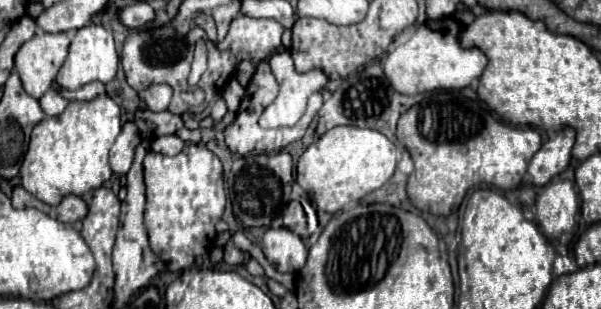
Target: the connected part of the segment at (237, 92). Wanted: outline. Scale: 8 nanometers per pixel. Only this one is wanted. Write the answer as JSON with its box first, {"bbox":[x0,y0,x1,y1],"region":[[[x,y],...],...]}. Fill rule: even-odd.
{"bbox":[223,79,243,111],"region":[[[231,79],[227,85],[225,85],[225,91],[223,91],[223,99],[227,101],[227,107],[229,111],[237,111],[241,99],[243,99],[243,87],[239,85],[237,79]]]}

